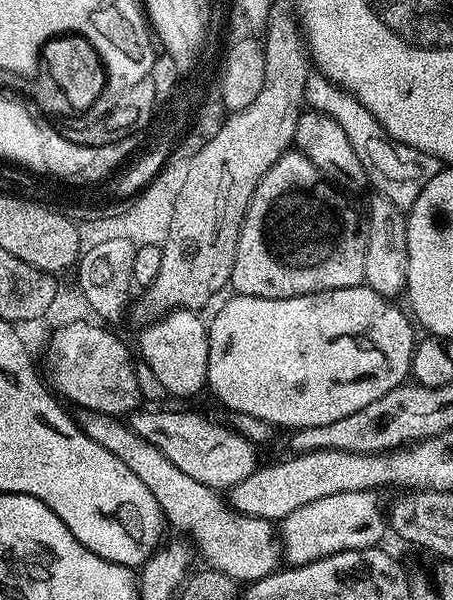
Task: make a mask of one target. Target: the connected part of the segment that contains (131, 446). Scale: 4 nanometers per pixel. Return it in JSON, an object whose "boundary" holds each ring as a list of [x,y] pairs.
{"boundary":[[[86,412],[81,416],[82,431],[96,440],[100,448],[108,448],[112,456],[124,460],[124,464],[128,464],[128,468],[132,468],[132,472],[136,472],[138,479],[144,483],[144,488],[156,496],[156,504],[160,504],[163,519],[169,525],[171,522],[176,529],[194,536],[206,561],[203,563],[209,569],[224,572],[224,576],[239,584],[255,582],[279,569],[284,558],[284,543],[271,519],[252,518],[233,512],[217,489],[205,486],[176,468],[158,448],[142,439],[115,415]]]}

